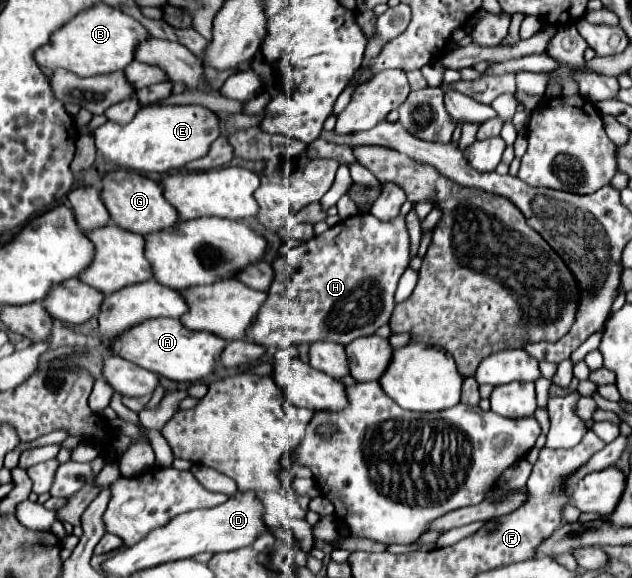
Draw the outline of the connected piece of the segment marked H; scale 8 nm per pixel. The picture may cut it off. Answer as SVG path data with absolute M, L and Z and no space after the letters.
M372 214L350 216L274 262L274 284L248 338L266 348L288 348L288 344L320 340L346 346L360 336L370 336L388 324L396 284L408 264L410 236L402 214L394 220L378 220Z

